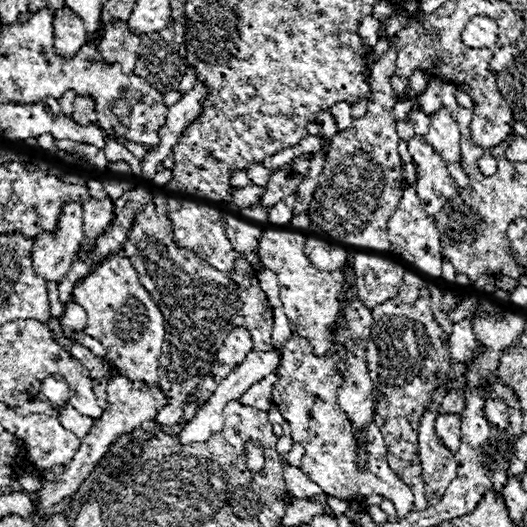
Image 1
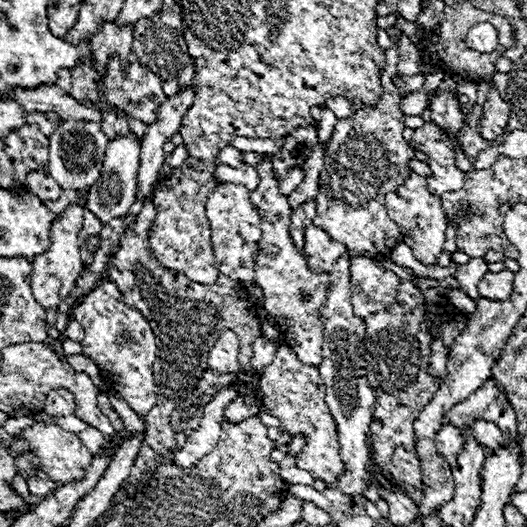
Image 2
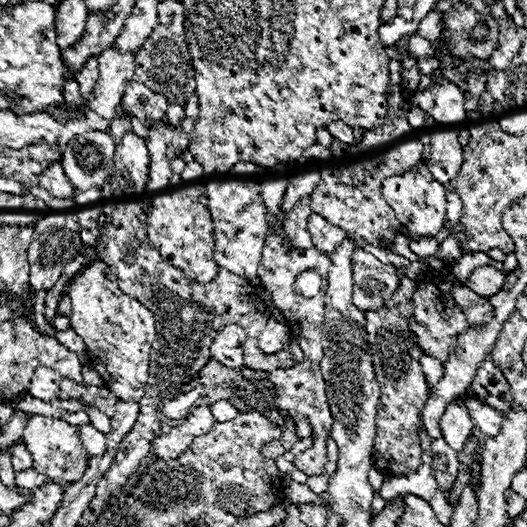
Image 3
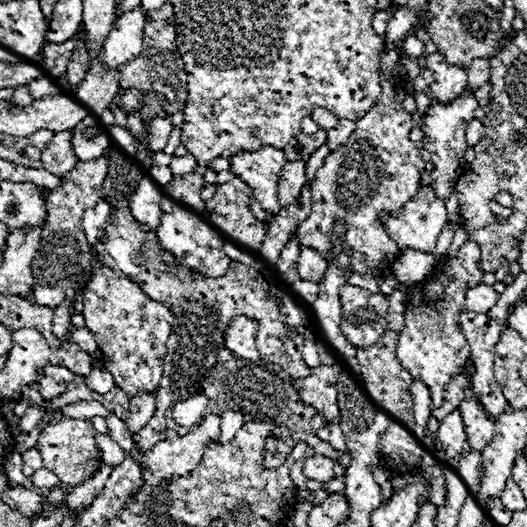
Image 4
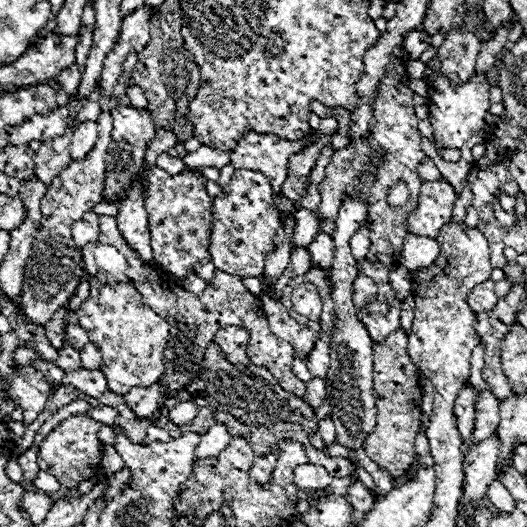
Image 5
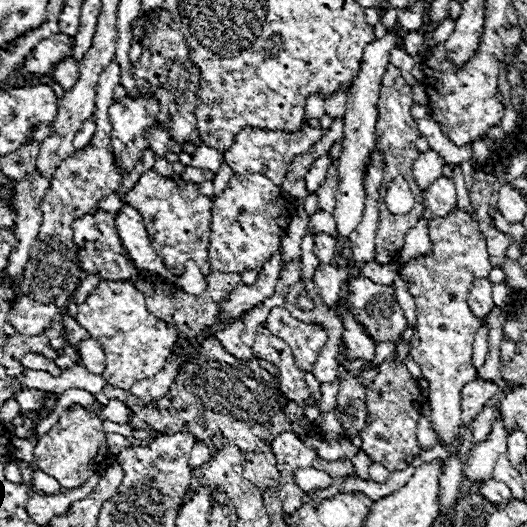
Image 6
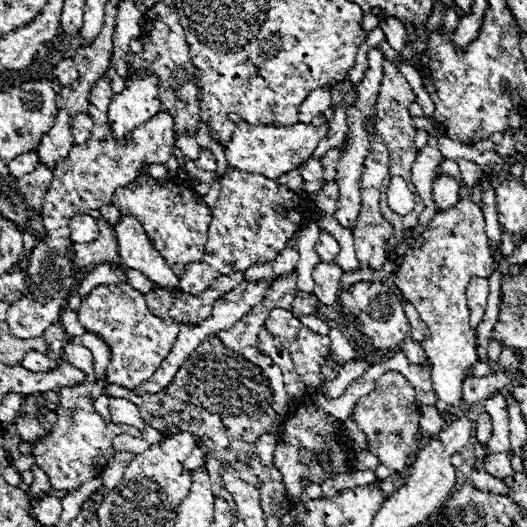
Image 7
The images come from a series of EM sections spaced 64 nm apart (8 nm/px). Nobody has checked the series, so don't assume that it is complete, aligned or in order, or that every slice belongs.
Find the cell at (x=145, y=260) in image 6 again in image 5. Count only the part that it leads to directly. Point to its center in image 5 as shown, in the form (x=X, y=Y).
(x=133, y=221)

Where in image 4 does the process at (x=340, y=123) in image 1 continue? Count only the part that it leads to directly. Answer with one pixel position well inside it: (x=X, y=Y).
(x=323, y=119)

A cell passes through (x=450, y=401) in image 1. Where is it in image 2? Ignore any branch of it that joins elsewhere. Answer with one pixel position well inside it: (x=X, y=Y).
(x=490, y=401)

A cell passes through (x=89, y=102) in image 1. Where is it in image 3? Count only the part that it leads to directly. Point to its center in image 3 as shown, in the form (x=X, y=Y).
(x=88, y=76)

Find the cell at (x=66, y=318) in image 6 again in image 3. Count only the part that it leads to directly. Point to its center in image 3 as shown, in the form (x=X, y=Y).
(x=69, y=338)

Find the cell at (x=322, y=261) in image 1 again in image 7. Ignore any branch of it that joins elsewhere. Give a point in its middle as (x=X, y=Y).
(x=328, y=249)

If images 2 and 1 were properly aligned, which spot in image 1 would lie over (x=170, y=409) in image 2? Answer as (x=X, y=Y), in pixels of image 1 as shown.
(x=172, y=394)

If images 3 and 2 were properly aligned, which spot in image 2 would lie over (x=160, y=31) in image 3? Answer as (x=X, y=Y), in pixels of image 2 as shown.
(x=153, y=19)

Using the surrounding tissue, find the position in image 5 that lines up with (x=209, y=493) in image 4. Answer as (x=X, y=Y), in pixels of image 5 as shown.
(x=206, y=496)

